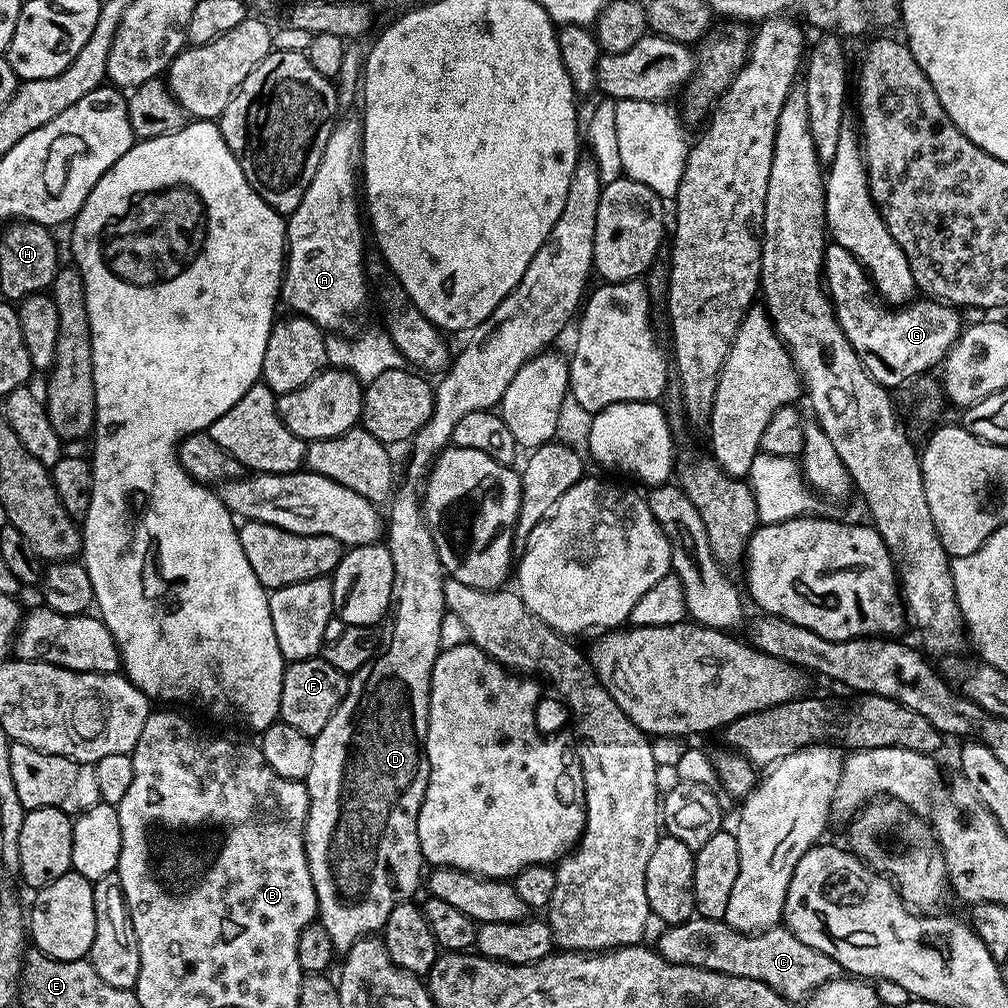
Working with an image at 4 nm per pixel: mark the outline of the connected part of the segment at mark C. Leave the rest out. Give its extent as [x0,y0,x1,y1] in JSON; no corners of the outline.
[658,916,842,1002]

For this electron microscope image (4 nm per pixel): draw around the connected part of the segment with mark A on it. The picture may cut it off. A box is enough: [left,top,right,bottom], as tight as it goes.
[280,115,370,330]

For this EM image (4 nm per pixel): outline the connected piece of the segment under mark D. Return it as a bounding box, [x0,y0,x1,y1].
[304,158,601,953]

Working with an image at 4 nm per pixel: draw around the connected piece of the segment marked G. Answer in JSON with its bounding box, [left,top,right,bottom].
[822,242,961,390]

